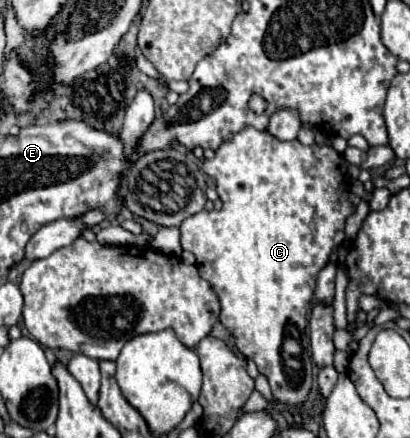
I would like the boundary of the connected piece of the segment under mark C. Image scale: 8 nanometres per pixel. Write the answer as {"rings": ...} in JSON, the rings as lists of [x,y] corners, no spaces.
{"rings":[[[246,127],[240,133],[236,133],[230,141],[226,141],[216,151],[214,159],[204,161],[204,173],[208,173],[210,177],[216,179],[216,191],[222,199],[222,209],[220,211],[200,211],[200,213],[184,219],[182,225],[180,225],[182,249],[194,253],[196,267],[198,267],[202,279],[206,279],[214,287],[214,293],[220,299],[220,305],[222,305],[220,321],[222,321],[222,325],[236,339],[238,351],[246,359],[252,359],[256,363],[258,371],[262,375],[266,375],[276,401],[288,403],[290,407],[302,407],[308,401],[308,395],[310,395],[310,389],[312,389],[312,357],[310,357],[310,349],[308,349],[310,343],[308,343],[308,337],[306,337],[306,313],[310,309],[310,299],[312,299],[312,293],[314,293],[314,287],[316,287],[318,271],[330,259],[332,249],[344,241],[344,221],[346,221],[348,215],[354,213],[354,207],[348,201],[348,187],[350,186],[349,179],[347,179],[348,165],[349,163],[343,155],[336,153],[332,147],[320,147],[320,149],[318,147],[306,147],[298,139],[278,141],[268,131],[256,131],[252,127]]]}

